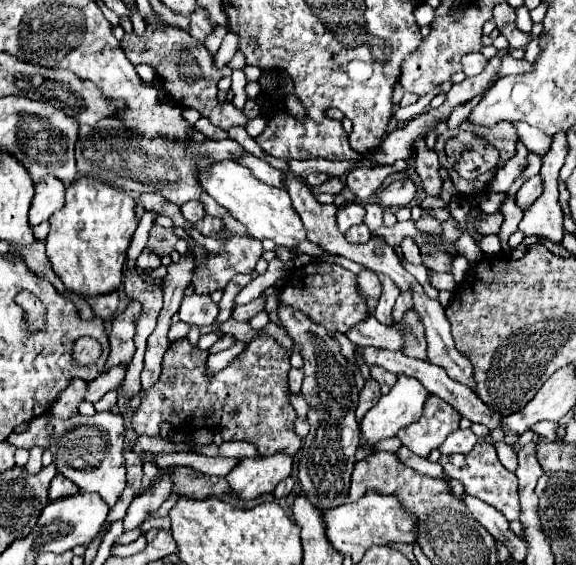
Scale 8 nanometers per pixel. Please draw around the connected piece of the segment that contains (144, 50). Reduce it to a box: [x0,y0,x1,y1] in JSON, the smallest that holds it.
[121,17,245,129]

